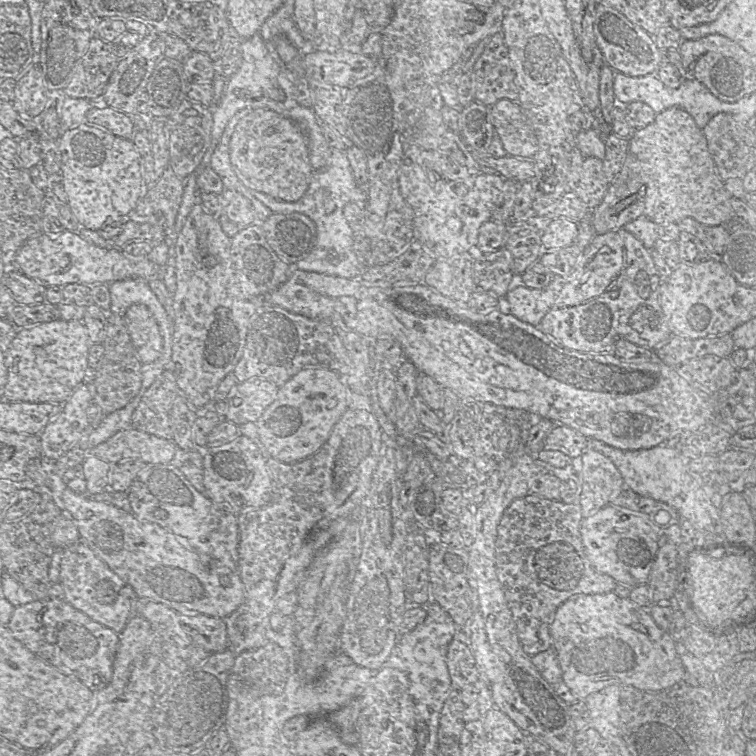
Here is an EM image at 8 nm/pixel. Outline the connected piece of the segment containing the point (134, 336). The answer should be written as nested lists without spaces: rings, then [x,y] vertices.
[[[133,304],[124,313],[124,318],[139,360],[142,363],[156,360],[161,354],[163,339],[148,307]]]

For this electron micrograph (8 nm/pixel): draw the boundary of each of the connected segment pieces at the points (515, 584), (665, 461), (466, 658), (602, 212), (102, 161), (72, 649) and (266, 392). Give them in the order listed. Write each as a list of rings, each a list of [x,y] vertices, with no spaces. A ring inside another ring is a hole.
[[[534,494],[515,499],[505,510],[498,526],[496,539],[496,569],[504,595],[516,624],[523,650],[530,657],[552,647],[550,625],[558,607],[575,595],[605,594],[613,592],[617,583],[609,575],[597,572],[589,562],[581,539],[582,521],[579,504],[565,504]]]
[[[590,438],[589,448],[608,457],[621,473],[624,485],[635,493],[671,506],[681,518],[688,520],[696,531],[723,535],[720,510],[713,505],[699,482],[688,472],[686,459],[682,456],[679,447],[661,444],[648,449],[621,450],[598,439]]]
[[[456,637],[448,645],[446,663],[454,690],[479,682],[479,669],[470,647]]]
[[[671,107],[655,115],[650,124],[633,129],[622,168],[610,182],[607,193],[595,209],[593,227],[596,234],[622,229],[635,219],[648,219],[657,225],[678,224],[684,218],[693,218],[707,226],[718,226],[733,222],[736,216],[731,207],[730,193],[719,177],[713,158],[708,150],[706,138],[693,117],[680,107]]]
[[[87,121],[58,138],[60,166],[70,208],[80,227],[101,228],[133,213],[144,194],[140,154],[132,140],[123,139]]]
[[[34,600],[14,608],[7,628],[46,663],[64,674],[78,678],[90,689],[106,687],[113,675],[113,662],[119,645],[119,634],[92,620],[65,600]]]
[[[254,377],[243,382],[237,382],[227,395],[230,399],[227,400],[227,411],[224,419],[237,426],[246,422],[255,423],[264,410],[275,400],[278,389],[279,387],[273,381],[260,377]],[[233,397],[239,397],[241,399],[241,403],[238,406],[232,404],[231,399]]]

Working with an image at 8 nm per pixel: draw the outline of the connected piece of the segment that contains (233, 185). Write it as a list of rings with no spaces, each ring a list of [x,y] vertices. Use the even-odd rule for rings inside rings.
[[[244,108],[230,119],[223,131],[219,144],[211,156],[209,164],[209,168],[213,169],[220,176],[225,189],[236,191],[245,196],[247,199],[250,198],[251,195],[256,197],[257,192],[253,189],[247,188],[238,178],[231,165],[229,144],[238,122],[248,115],[253,109],[254,108]]]

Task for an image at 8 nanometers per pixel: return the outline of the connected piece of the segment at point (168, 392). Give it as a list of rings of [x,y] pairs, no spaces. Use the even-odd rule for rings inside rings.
[[[165,368],[141,397],[131,417],[131,427],[165,439],[172,439],[170,410],[174,400],[181,394],[173,372]]]

